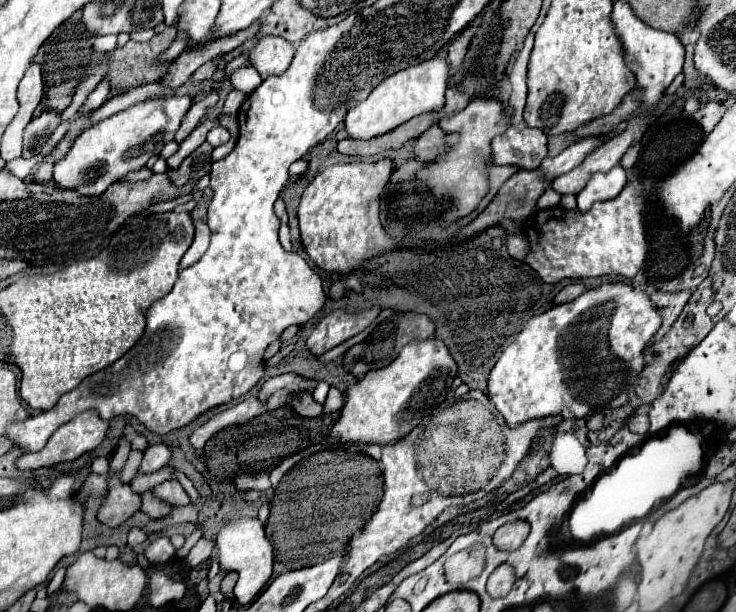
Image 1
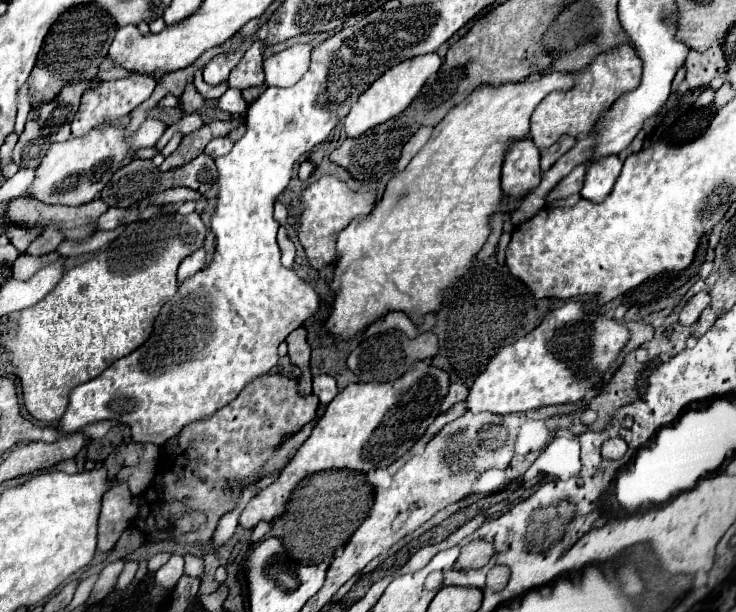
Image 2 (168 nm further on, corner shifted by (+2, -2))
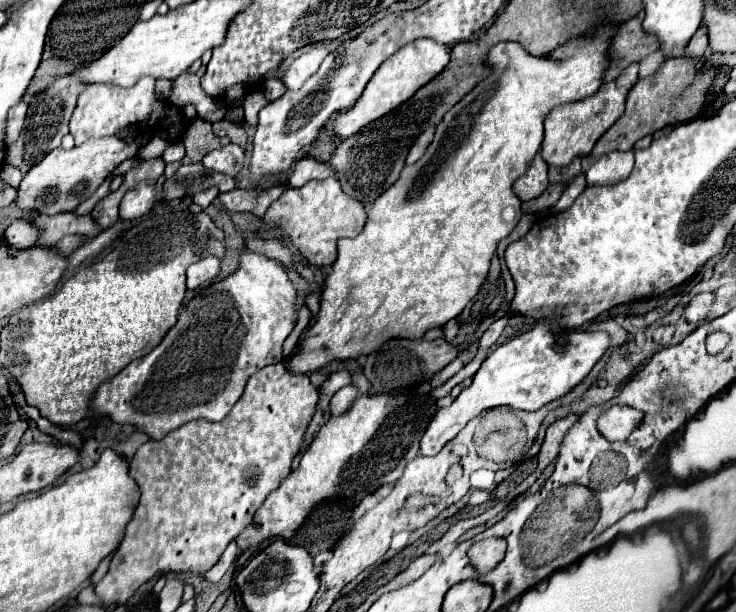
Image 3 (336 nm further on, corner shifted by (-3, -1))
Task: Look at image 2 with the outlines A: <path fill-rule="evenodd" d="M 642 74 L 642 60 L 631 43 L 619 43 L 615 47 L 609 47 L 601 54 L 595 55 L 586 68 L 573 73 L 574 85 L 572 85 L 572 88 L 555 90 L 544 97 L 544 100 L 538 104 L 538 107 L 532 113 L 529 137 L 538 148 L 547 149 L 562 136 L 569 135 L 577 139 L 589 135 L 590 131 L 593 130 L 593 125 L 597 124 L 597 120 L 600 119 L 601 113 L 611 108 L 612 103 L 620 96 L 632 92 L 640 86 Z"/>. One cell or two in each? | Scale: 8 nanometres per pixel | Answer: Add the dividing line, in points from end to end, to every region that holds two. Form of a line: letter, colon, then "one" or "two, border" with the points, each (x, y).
A: one

